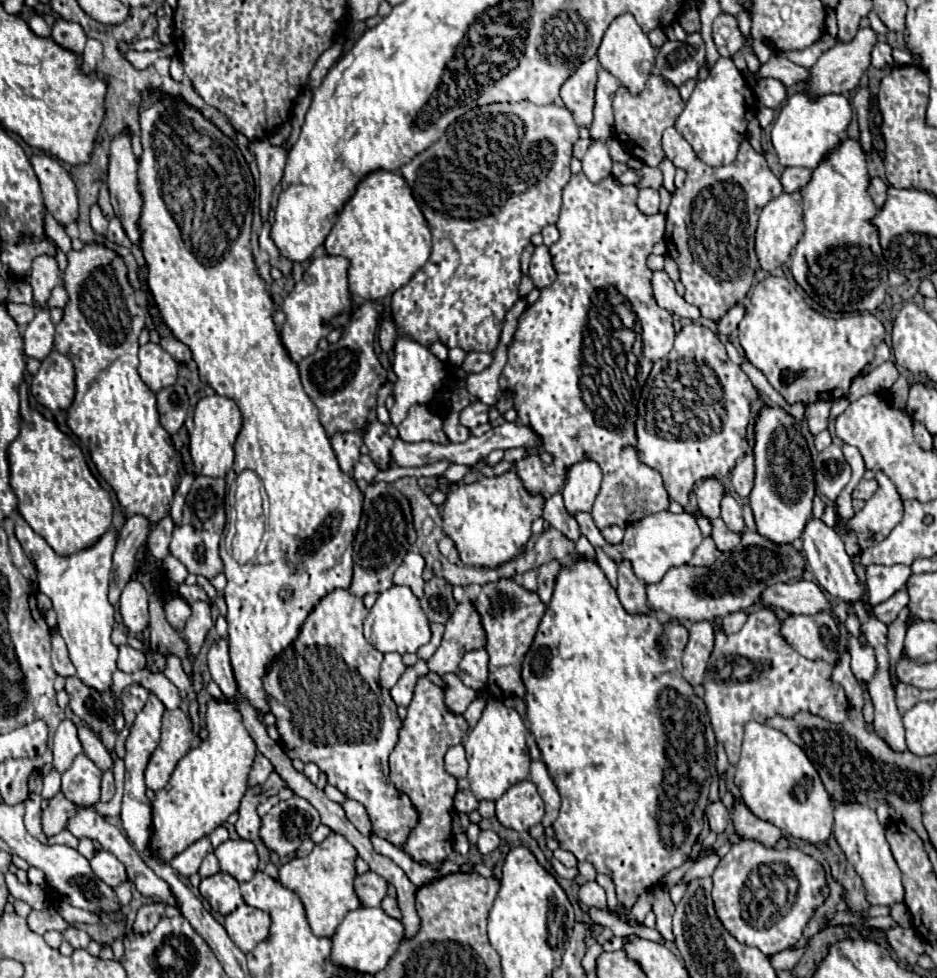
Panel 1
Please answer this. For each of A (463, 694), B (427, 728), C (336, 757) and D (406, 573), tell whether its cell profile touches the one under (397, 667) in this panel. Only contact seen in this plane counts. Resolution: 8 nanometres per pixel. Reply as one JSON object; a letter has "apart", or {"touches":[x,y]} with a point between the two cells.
{"A":"apart","B":"apart","C":{"touches":[379,675]},"D":"apart"}

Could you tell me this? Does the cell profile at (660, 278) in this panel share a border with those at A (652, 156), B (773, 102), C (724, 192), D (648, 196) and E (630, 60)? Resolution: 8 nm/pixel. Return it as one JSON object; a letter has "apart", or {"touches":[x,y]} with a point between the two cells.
{"A":"apart","B":"apart","C":{"touches":[692,304]},"D":"apart","E":"apart"}

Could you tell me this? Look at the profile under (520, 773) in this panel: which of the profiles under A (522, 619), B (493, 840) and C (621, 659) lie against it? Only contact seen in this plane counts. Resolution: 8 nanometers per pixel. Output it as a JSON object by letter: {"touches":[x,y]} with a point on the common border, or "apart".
{"A":{"touches":[495,699]},"B":"apart","C":{"touches":[527,725]}}

